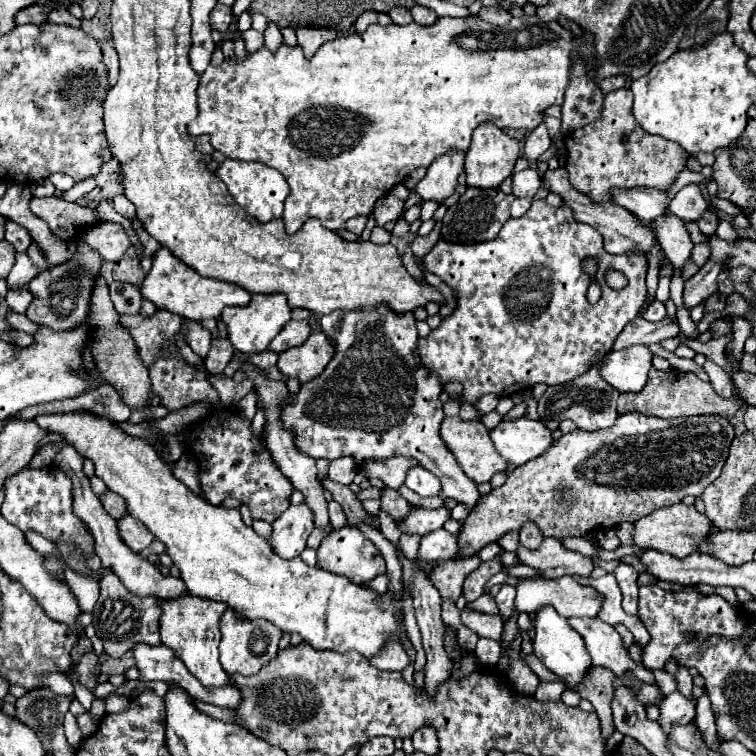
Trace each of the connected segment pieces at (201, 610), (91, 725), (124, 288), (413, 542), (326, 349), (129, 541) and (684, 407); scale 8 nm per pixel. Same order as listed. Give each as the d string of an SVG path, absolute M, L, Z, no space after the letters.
M184 592L176 600L160 600L160 638L162 644L168 646L174 656L178 656L184 666L208 688L212 686L226 686L228 674L220 666L218 660L218 644L220 644L220 630L218 622L228 606L224 602L202 602L188 592Z
M88 711L78 716L76 719L84 737L91 736L94 732L96 732L97 727Z
M112 282L110 296L112 296L114 308L118 310L118 314L138 314L140 312L142 296L136 286L126 284L126 282Z
M402 533L399 546L408 559L418 561L419 542L418 535Z
M316 330L316 334L312 334L302 346L288 348L284 354L280 354L278 368L286 378L298 376L304 384L320 376L322 370L328 366L334 356L332 344L334 342L322 330Z
M124 516L124 518L118 520L118 532L120 532L122 542L132 552L140 552L140 550L144 550L146 546L150 546L154 542L154 536L148 532L148 528L132 516Z
M676 368L670 370L650 370L648 372L648 382L644 386L642 392L638 394L620 394L618 398L618 414L630 414L630 412L638 412L644 416L660 416L660 418L676 418L676 416L696 416L696 414L712 414L712 416L722 416L722 418L730 418L734 416L742 406L746 404L746 400L742 400L740 396L732 396L730 400L720 398L714 388L708 382L702 382L696 374L692 372L680 372Z

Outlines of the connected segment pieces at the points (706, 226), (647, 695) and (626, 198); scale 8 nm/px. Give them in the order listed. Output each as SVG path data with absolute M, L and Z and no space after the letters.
M708 210L708 212L698 220L698 226L700 226L700 230L702 230L706 236L712 236L712 234L716 232L716 228L718 228L718 216L716 216L716 212Z
M642 686L640 694L636 694L636 698L644 704L644 706L658 706L662 702L662 694L656 686Z
M612 188L612 202L650 222L662 216L670 204L668 196L654 188Z

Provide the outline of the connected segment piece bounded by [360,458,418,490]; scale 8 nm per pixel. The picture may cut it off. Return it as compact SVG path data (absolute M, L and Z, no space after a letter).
M392 458L392 460L376 460L372 464L364 464L364 468L360 468L360 472L366 478L382 478L382 482L388 488L398 490L404 484L404 480L406 480L408 470L414 468L414 466L418 466L418 460Z

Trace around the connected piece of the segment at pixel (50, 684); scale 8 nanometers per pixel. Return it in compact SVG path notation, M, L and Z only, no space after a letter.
M60 672L40 676L40 682L42 682L44 688L50 688L50 690L56 692L56 694L64 694L64 696L72 696L72 694L74 694L72 684L70 684L68 678L66 678L64 674L60 674Z

